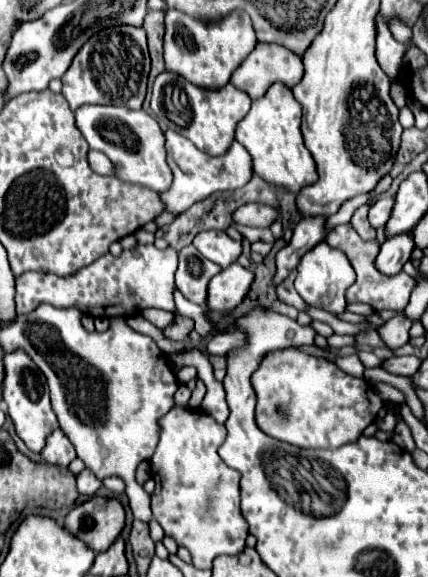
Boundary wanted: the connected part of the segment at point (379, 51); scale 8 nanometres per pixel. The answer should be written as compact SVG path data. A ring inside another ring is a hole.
M376 18L376 26L378 26L378 38L376 38L376 58L380 68L384 70L384 74L392 80L398 82L402 76L402 56L406 52L406 46L396 42L388 30L388 26L384 24L384 20Z

